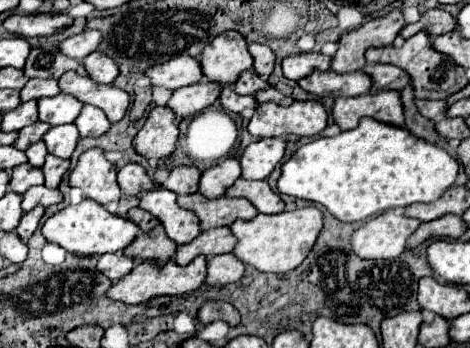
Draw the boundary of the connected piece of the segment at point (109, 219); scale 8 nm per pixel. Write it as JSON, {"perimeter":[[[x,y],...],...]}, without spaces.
{"perimeter":[[[89,198],[53,214],[51,218],[45,220],[41,230],[43,230],[43,236],[47,238],[47,242],[55,242],[55,244],[63,246],[67,252],[77,254],[77,256],[101,256],[107,252],[123,250],[141,232],[141,228],[137,228],[137,224],[131,222],[129,218],[111,214],[105,210],[105,206],[101,206]]]}

